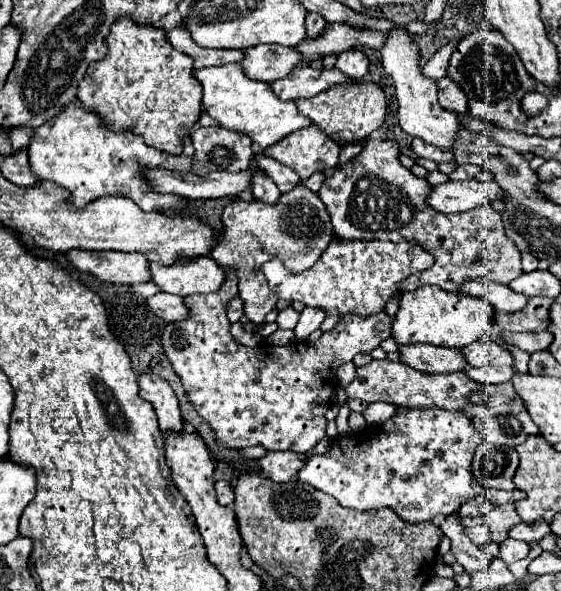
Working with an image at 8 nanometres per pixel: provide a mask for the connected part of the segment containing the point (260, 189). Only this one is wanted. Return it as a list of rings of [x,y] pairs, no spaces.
[[[255,173],[253,175],[253,195],[257,201],[263,201],[263,203],[277,203],[277,199],[281,197],[277,185],[265,175],[265,173]]]

